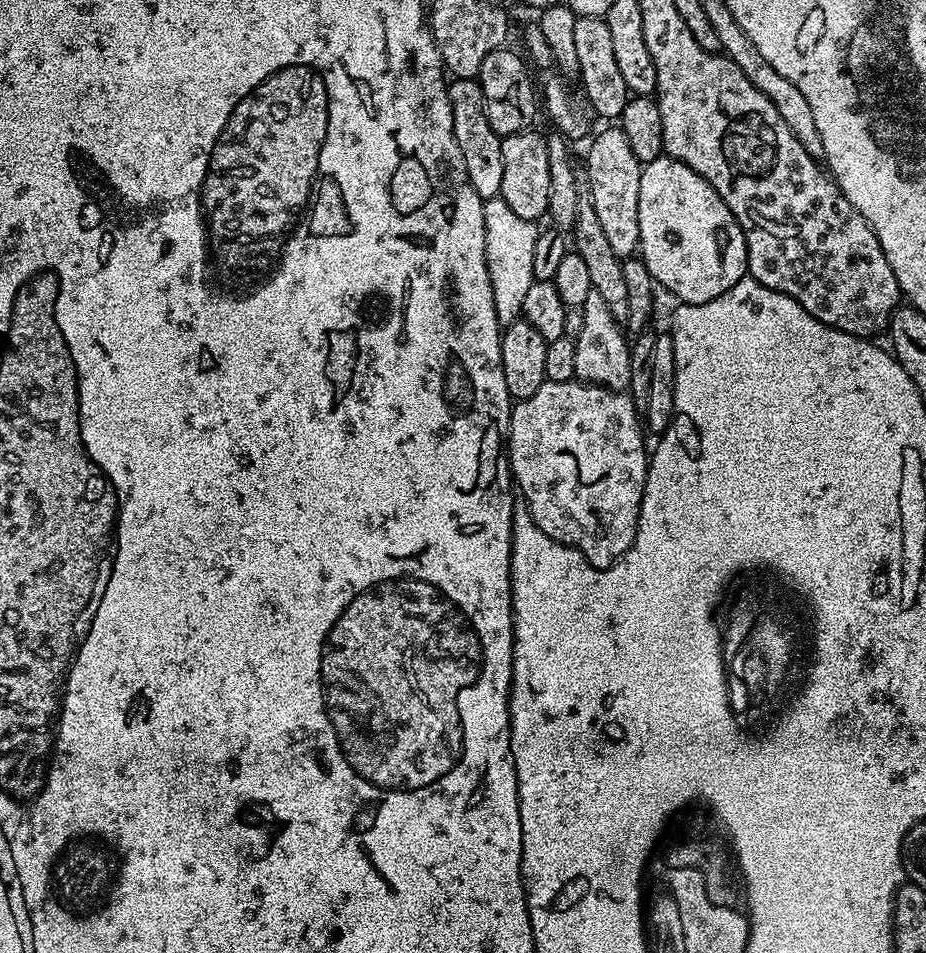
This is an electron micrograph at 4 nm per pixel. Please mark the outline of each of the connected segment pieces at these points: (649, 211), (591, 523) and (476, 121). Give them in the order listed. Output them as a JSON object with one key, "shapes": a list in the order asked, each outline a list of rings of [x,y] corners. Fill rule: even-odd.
{"shapes":[[[[662,154],[654,162],[643,165],[638,186],[639,255],[649,268],[652,279],[662,289],[673,292],[685,304],[710,302],[730,290],[748,271],[748,247],[740,224],[730,214],[726,202],[690,166]]],[[[570,379],[545,382],[534,398],[515,401],[508,417],[506,455],[510,475],[519,495],[528,503],[538,530],[577,548],[596,568],[616,563],[636,537],[650,459],[649,453],[644,453],[642,420],[636,415],[638,409],[631,395]]],[[[453,79],[447,85],[448,102],[452,111],[452,129],[458,142],[458,150],[462,152],[462,162],[466,164],[466,174],[470,178],[470,186],[474,186],[481,200],[499,197],[502,186],[502,139],[490,126],[486,118],[484,91],[479,79]]]]}

